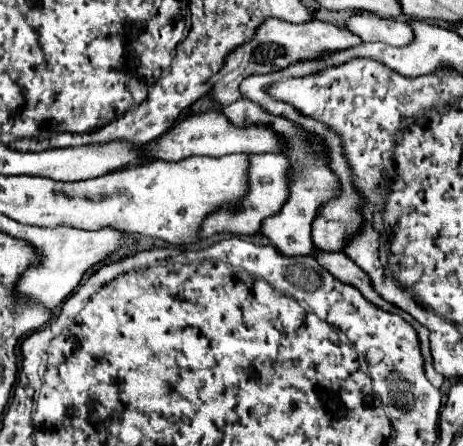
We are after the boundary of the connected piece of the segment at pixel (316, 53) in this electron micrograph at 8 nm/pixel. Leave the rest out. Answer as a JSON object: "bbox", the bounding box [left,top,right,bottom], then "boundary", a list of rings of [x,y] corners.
{"bbox":[212,18,362,106],"boundary":[[[270,18],[264,26],[260,26],[260,32],[256,32],[256,38],[252,38],[252,42],[246,42],[244,46],[236,48],[232,52],[232,56],[224,62],[224,68],[212,80],[212,96],[222,106],[228,106],[228,104],[242,98],[240,82],[252,74],[278,72],[278,70],[284,70],[296,62],[318,60],[318,58],[324,58],[332,52],[346,50],[346,48],[360,46],[360,44],[362,44],[362,40],[356,34],[352,34],[350,30],[342,30],[342,28],[328,24],[328,22],[312,20],[308,24],[288,24],[288,22]]]}

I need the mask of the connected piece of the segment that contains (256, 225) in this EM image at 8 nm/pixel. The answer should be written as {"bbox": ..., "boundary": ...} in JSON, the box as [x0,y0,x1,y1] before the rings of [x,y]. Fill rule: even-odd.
{"bbox":[200,154,292,238],"boundary":[[[256,154],[250,156],[250,178],[252,178],[252,190],[248,192],[248,198],[244,198],[240,212],[228,212],[218,210],[204,222],[204,232],[200,232],[202,238],[208,238],[218,232],[230,232],[230,234],[244,234],[244,236],[256,236],[260,234],[262,222],[270,216],[276,216],[284,204],[290,198],[290,184],[292,184],[292,164],[284,154]]]}

